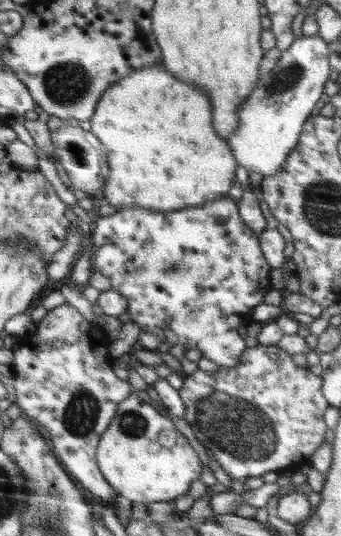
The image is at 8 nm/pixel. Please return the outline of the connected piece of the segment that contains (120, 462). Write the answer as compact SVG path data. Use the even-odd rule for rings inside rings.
M132 392L118 403L116 416L101 434L96 460L110 486L132 502L172 502L188 492L190 483L202 474L200 458L186 436L171 419Z

